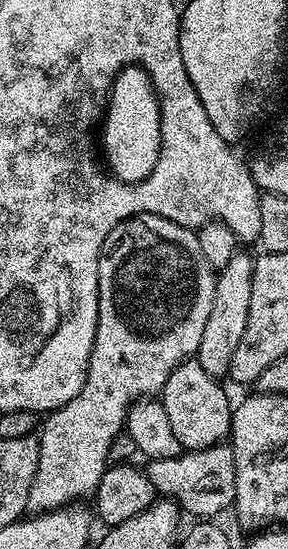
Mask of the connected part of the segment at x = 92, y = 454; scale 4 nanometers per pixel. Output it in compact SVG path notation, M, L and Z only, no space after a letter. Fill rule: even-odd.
M135 214L132 218L126 218L108 236L102 245L102 255L98 258L98 319L96 320L96 336L92 344L92 356L86 369L86 379L84 388L68 400L60 408L49 411L45 415L46 427L42 434L37 435L38 440L38 463L36 464L36 476L32 480L32 492L28 496L28 507L34 512L45 512L57 510L60 506L69 506L75 500L86 500L97 490L100 480L104 476L106 467L110 462L109 448L112 440L116 439L116 434L124 430L126 425L126 413L130 407L139 400L149 399L161 391L162 386L172 376L172 372L181 362L193 359L200 348L200 336L204 333L204 323L208 321L208 312L212 312L212 292L214 291L214 279L216 271L208 264L204 252L200 250L200 240L197 233L191 227L181 226L164 216L155 214Z

